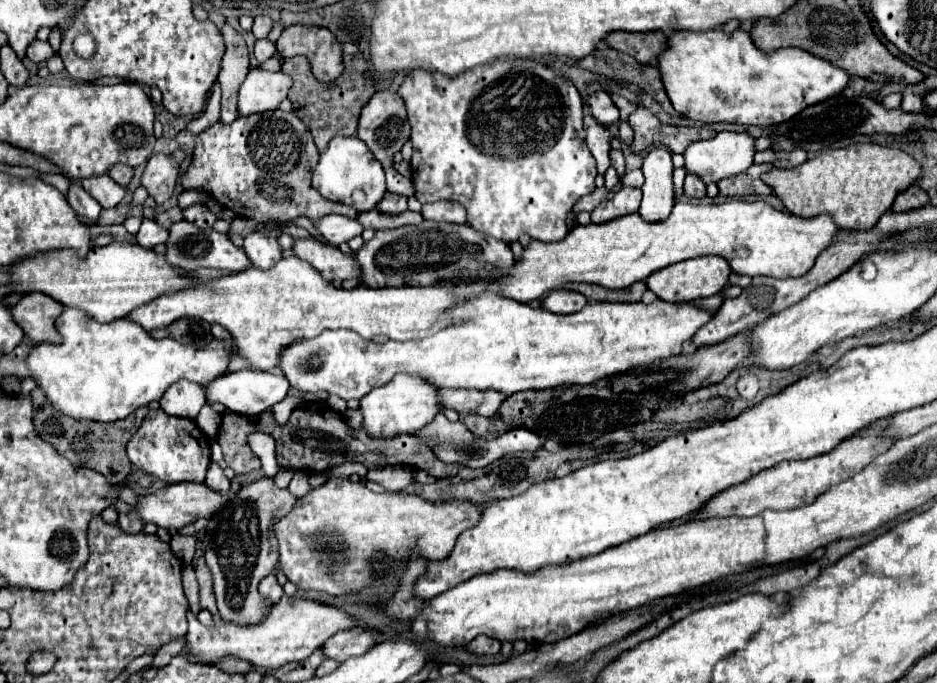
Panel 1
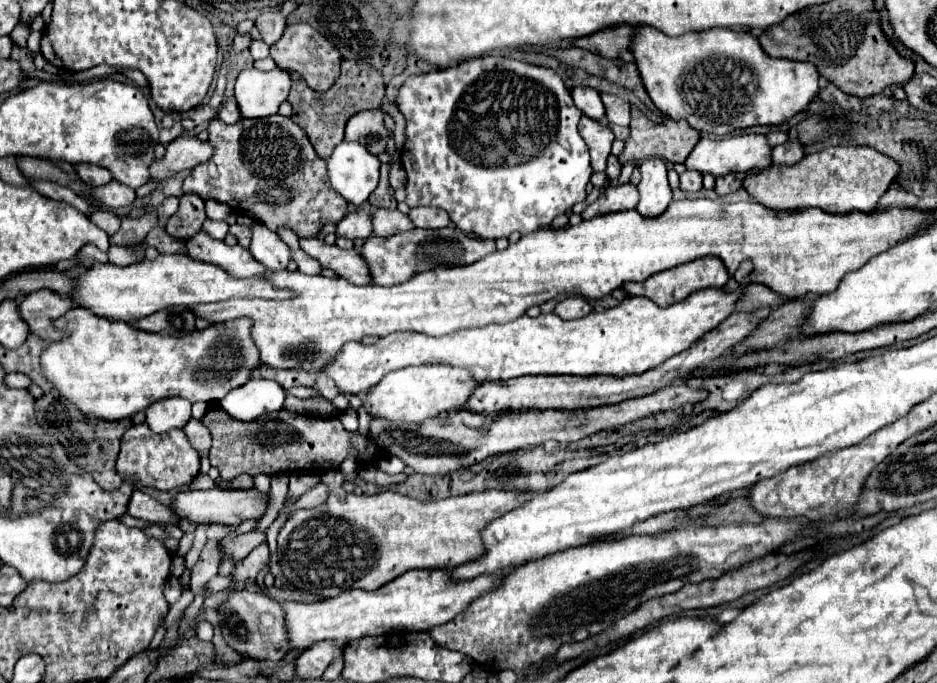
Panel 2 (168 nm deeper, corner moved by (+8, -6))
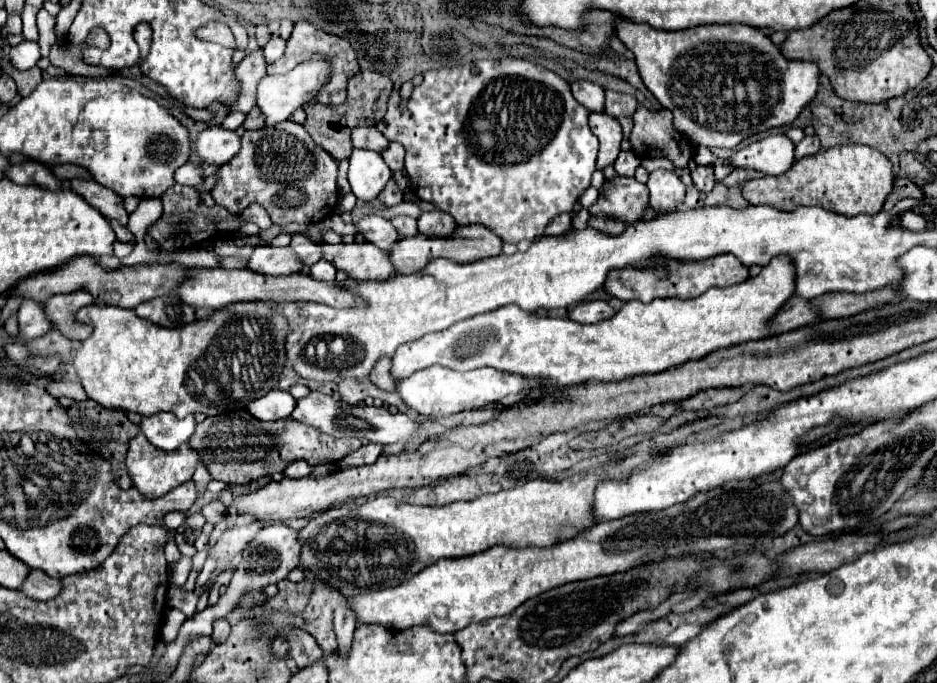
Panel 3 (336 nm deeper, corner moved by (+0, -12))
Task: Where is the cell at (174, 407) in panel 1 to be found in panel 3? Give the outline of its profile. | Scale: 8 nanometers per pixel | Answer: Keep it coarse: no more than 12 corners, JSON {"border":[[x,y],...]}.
{"border":[[171,412],[143,418],[143,436],[159,450],[175,450],[195,432],[195,418]]}

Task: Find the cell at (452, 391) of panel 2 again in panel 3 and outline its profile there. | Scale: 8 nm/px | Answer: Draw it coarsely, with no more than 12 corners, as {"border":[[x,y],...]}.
{"border":[[431,366],[397,392],[417,414],[441,418],[539,386],[491,368]]}

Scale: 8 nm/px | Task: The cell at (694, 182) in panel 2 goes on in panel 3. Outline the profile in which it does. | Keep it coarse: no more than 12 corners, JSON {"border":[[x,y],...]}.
{"border":[[697,166],[693,184],[701,192],[715,186],[713,166]]}

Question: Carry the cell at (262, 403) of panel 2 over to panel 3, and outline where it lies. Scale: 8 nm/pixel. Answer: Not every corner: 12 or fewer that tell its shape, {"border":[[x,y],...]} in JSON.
{"border":[[271,390],[247,410],[259,420],[289,418],[295,398]]}

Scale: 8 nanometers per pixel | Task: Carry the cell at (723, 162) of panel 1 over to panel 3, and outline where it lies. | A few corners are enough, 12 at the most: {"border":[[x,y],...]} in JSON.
{"border":[[773,134],[737,150],[735,168],[779,176],[793,166],[795,144]]}

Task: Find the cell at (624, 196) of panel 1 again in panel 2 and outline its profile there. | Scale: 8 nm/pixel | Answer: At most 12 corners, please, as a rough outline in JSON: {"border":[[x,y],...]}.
{"border":[[631,184],[607,188],[583,210],[583,220],[637,206]]}

